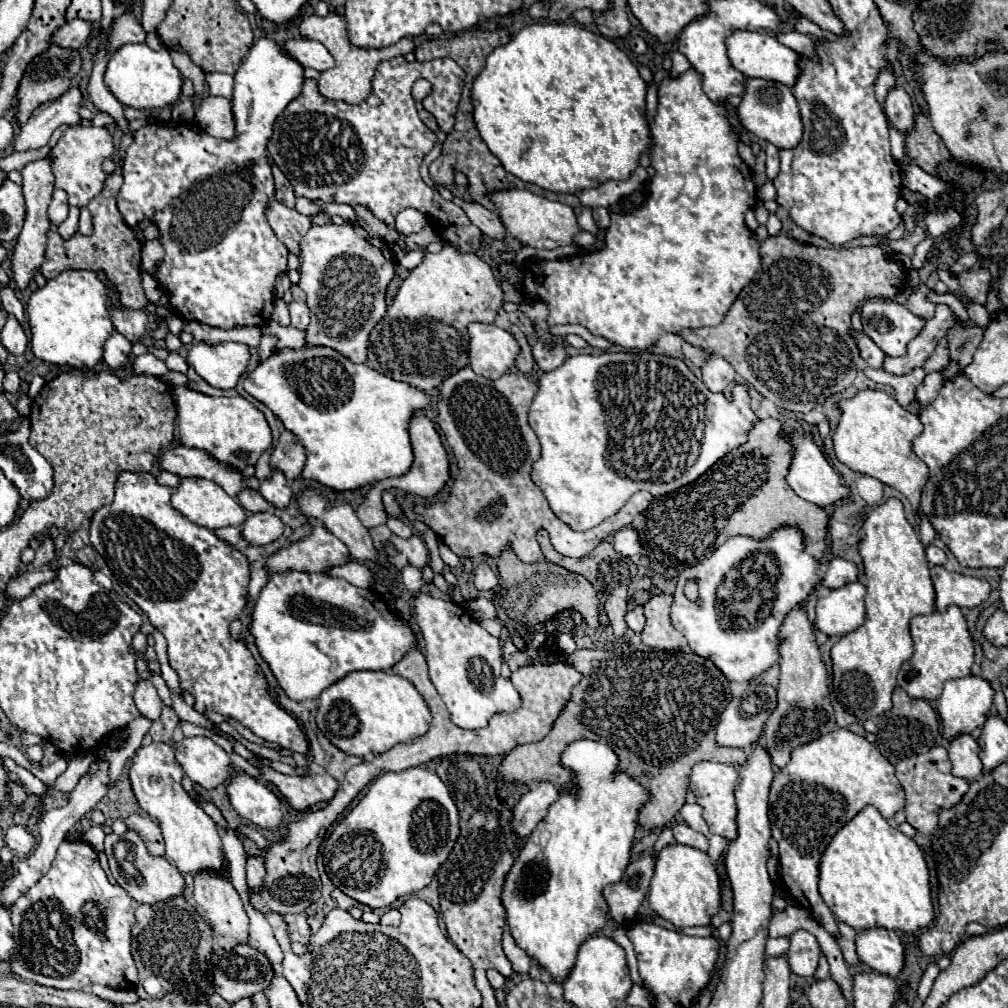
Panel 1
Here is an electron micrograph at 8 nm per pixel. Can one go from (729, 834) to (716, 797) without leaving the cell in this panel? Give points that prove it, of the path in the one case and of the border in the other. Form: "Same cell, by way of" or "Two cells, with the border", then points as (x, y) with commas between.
Same cell, by way of (725, 821)

